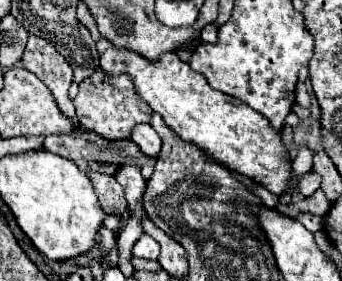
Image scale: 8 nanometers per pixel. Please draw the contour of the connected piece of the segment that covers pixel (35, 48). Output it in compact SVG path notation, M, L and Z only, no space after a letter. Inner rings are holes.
M29 36L21 66L27 68L29 72L33 72L41 82L47 84L61 114L67 116L69 120L73 120L75 130L81 130L77 114L75 114L75 106L67 96L67 90L73 82L73 70L67 64L67 60L63 56L59 56L59 52L53 48L53 44L49 44L47 40L43 40L39 36Z

